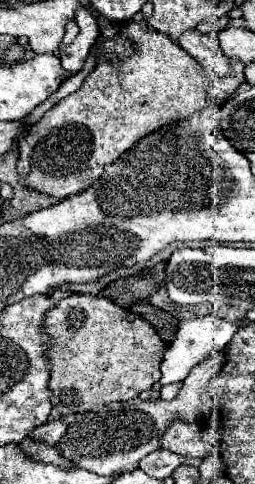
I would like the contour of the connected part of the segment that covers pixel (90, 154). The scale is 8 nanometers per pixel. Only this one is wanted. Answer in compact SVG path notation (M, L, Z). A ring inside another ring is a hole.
M141 17L127 21L121 29L121 37L131 39L131 43L135 45L135 53L123 57L121 61L99 61L97 67L85 77L83 85L69 97L61 99L55 107L51 107L19 143L17 173L23 187L57 199L75 195L83 191L83 187L91 185L91 181L95 181L95 177L103 173L103 167L107 163L117 161L119 155L141 137L209 105L207 89L201 79L201 65L187 51L179 49L179 45L171 37L149 27Z

